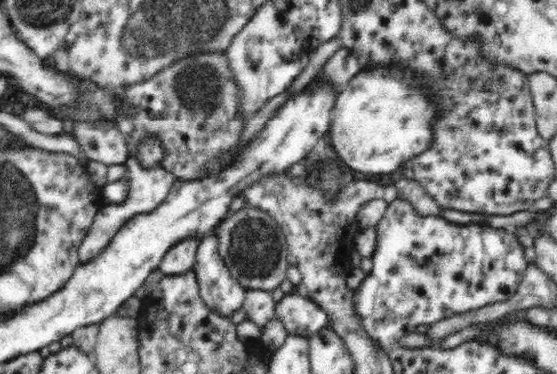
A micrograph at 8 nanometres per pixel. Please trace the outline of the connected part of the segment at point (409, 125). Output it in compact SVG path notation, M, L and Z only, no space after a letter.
M361 70L341 88L333 107L330 138L336 160L345 164L347 173L355 170L359 174L391 174L401 170L403 162L419 154L421 146L429 142L425 118L429 118L425 102L407 89L397 73Z

